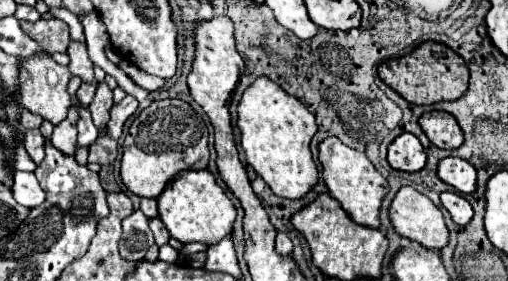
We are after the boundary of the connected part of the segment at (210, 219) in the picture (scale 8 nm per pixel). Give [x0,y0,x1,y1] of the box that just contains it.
[158,169,236,245]

